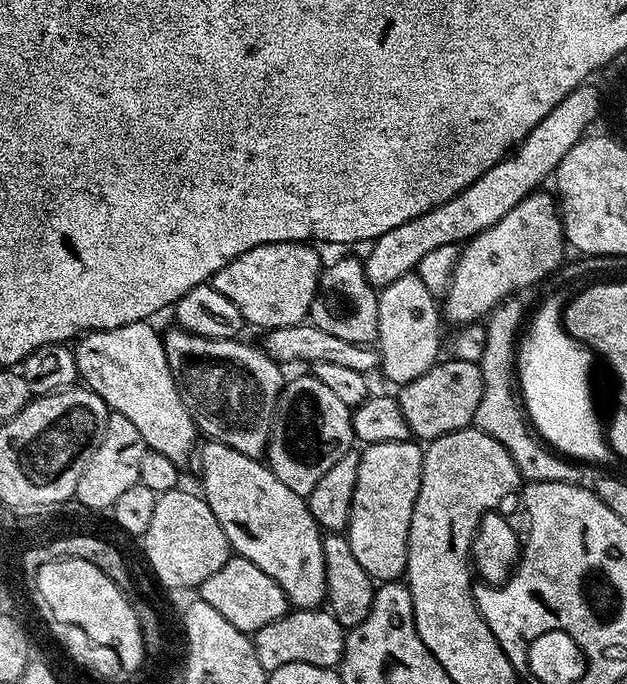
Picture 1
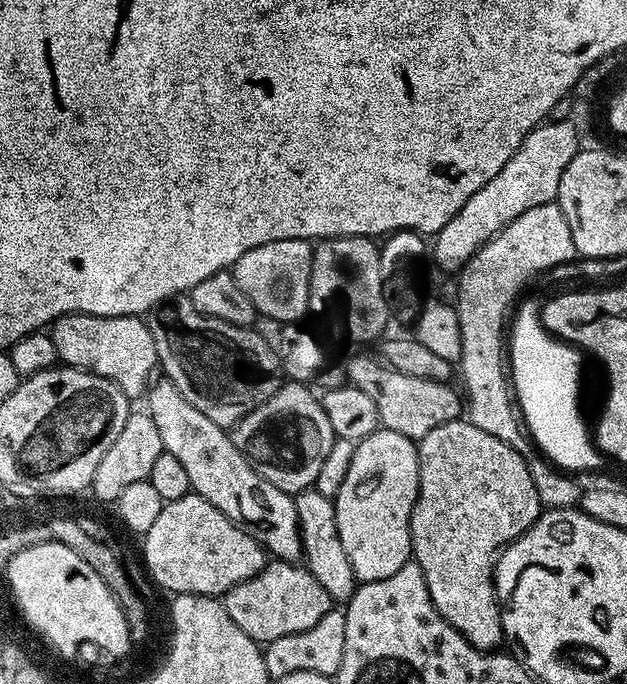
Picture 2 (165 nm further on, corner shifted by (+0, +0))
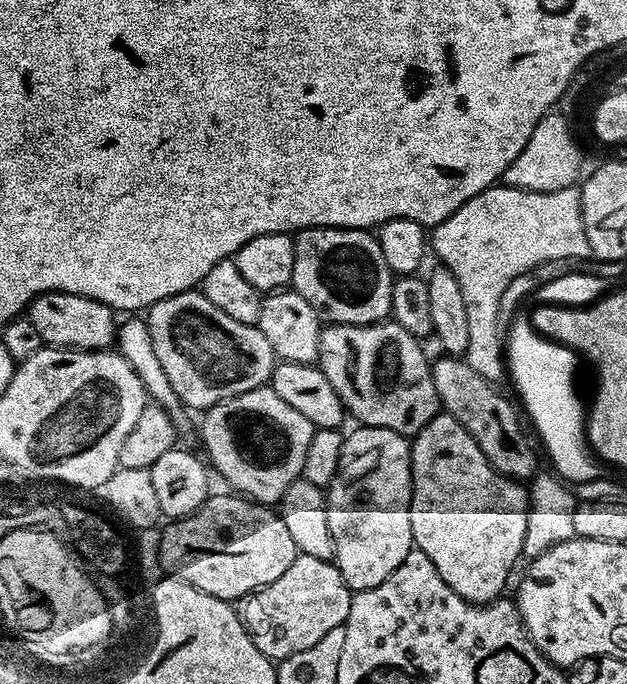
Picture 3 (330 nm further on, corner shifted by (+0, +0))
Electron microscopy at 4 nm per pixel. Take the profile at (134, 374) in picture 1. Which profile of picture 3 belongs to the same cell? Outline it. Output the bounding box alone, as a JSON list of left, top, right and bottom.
[26,292,118,352]

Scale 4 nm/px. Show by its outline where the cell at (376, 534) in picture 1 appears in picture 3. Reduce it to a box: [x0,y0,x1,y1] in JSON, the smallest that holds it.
[326,426,413,592]

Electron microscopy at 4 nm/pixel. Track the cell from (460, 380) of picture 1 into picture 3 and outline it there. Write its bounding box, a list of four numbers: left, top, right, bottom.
[318,320,441,437]

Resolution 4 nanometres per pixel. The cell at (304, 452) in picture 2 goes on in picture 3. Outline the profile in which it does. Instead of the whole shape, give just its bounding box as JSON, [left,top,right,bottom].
[200,386,314,505]

